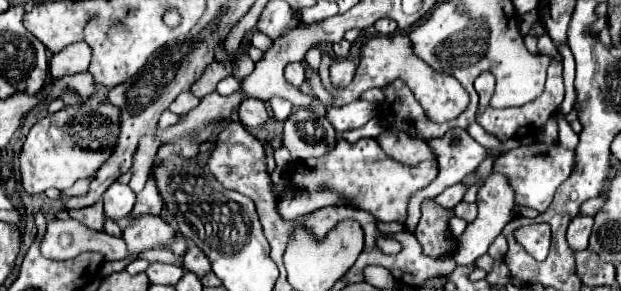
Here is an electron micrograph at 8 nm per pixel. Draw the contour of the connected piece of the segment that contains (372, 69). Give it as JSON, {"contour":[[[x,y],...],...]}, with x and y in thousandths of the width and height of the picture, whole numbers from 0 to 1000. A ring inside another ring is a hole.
{"contour":[[[636,120],[636,127],[601,127],[594,134],[585,168],[581,168],[581,216],[575,230],[575,258],[568,265],[565,292],[559,292],[556,306],[536,299],[533,271],[530,271],[530,230],[533,230],[533,182],[520,182],[517,189],[517,223],[514,223],[514,265],[520,299],[530,313],[530,326],[536,333],[533,368],[549,368],[559,361],[562,347],[572,347],[581,333],[581,320],[588,320],[591,306],[601,299],[623,299],[630,292],[636,271],[649,271],[655,285],[655,299],[665,313],[665,326],[671,333],[671,347],[681,361],[688,402],[700,423],[713,423],[713,416],[726,416],[733,409],[739,388],[749,381],[749,361],[755,354],[755,326],[749,320],[749,306],[742,299],[742,285],[736,285],[726,258],[717,251],[704,251],[700,237],[694,237],[691,223],[684,223],[678,203],[665,196],[665,175],[659,168],[659,127],[655,120]]]}

